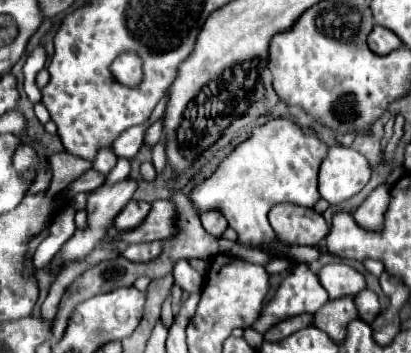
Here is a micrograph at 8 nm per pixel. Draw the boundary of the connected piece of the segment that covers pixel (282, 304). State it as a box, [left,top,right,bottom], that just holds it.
[251,258,327,334]

